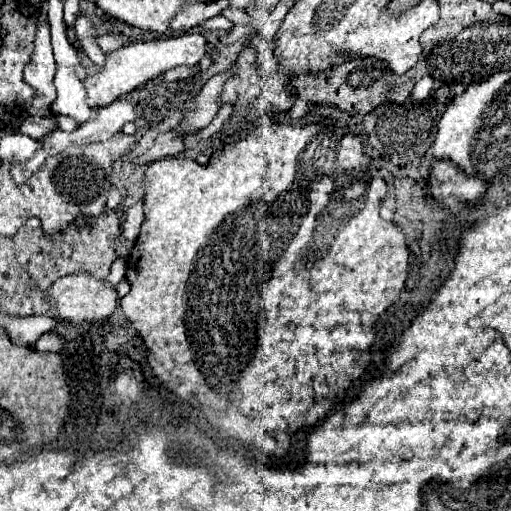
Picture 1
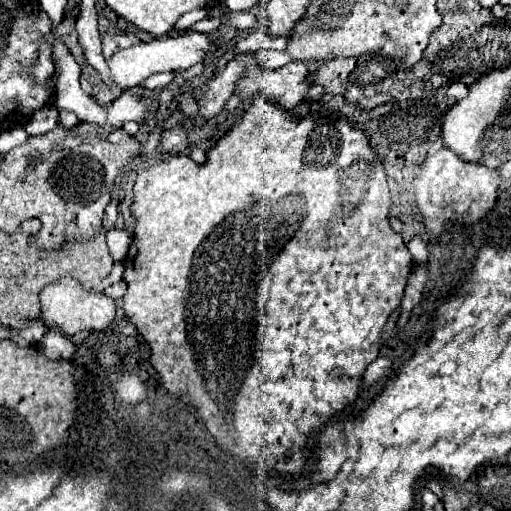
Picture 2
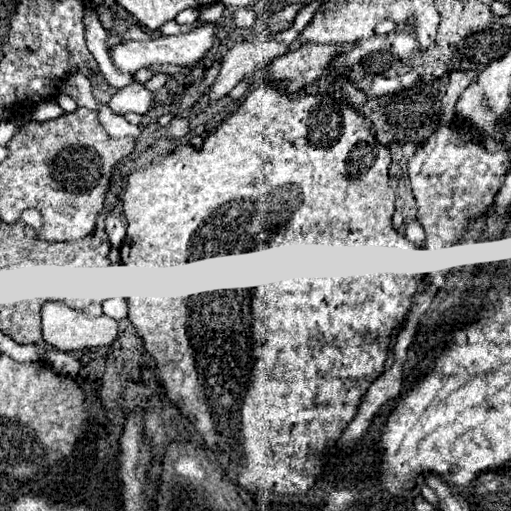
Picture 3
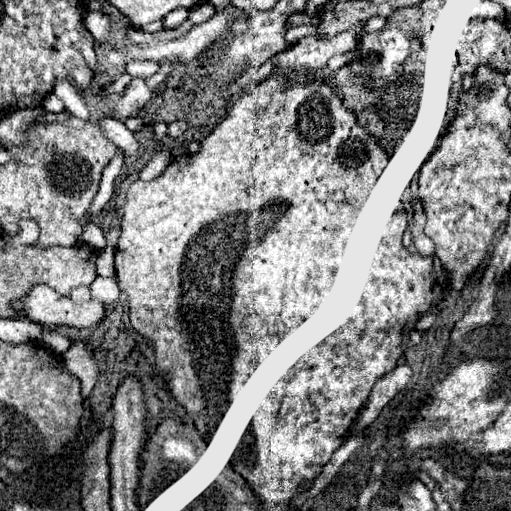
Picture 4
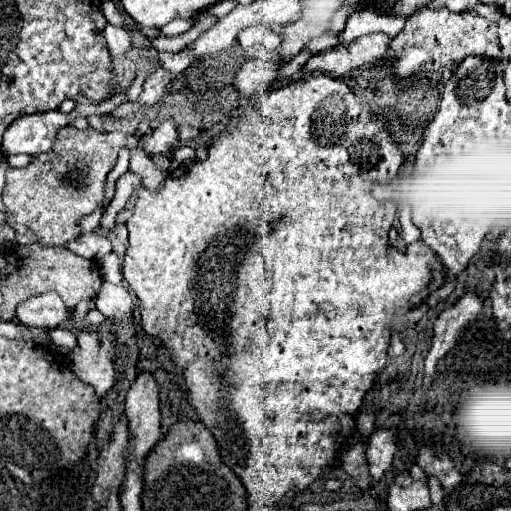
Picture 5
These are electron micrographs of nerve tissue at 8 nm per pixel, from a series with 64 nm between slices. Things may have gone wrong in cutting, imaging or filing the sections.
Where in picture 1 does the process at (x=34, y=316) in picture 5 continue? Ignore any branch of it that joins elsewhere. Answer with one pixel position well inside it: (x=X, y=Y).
(x=81, y=298)

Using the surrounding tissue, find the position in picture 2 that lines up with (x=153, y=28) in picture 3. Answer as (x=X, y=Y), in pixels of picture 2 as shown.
(x=154, y=33)

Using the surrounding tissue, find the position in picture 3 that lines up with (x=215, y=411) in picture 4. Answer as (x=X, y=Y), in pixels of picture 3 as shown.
(x=226, y=430)

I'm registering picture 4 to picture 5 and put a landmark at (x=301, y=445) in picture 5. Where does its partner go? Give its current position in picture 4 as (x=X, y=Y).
(x=307, y=449)

